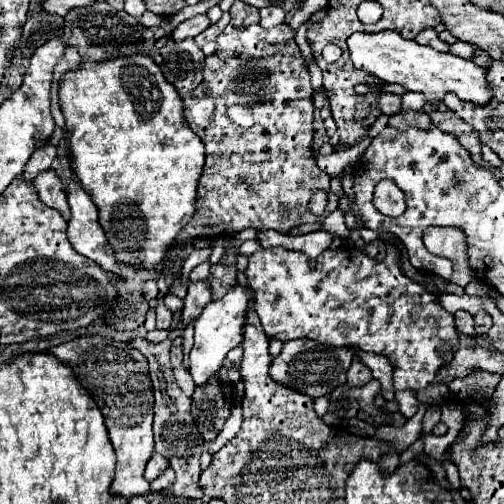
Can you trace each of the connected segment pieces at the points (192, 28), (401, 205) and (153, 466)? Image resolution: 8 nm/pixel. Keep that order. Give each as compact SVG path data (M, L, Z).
M195 15L195 17L183 21L183 23L179 23L179 25L175 27L173 39L175 39L175 41L183 41L185 37L195 37L195 35L199 35L201 31L205 31L209 25L211 25L211 21L209 21L207 15Z
M379 181L375 187L373 205L389 217L399 217L405 211L405 195L393 181Z
M153 453L151 459L149 459L149 463L147 463L147 467L145 467L145 479L153 481L155 477L159 477L167 469L167 465L169 465L169 461L163 455Z

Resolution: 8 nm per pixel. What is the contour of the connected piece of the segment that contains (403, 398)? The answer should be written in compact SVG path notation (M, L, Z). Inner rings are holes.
M409 389L409 391L397 391L395 399L397 399L397 403L399 403L399 411L401 411L405 417L415 415L417 405L419 405L419 399L417 399L415 391L411 391L411 389Z

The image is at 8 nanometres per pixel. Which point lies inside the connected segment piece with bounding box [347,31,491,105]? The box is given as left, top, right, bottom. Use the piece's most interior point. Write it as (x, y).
(387, 55)

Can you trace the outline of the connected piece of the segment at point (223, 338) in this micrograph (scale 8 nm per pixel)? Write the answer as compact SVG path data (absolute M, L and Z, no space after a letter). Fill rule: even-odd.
M235 285L225 297L205 305L203 313L195 321L195 345L189 353L189 373L195 385L205 385L219 371L225 355L243 341L243 323L247 307L249 307L247 291L239 285Z

